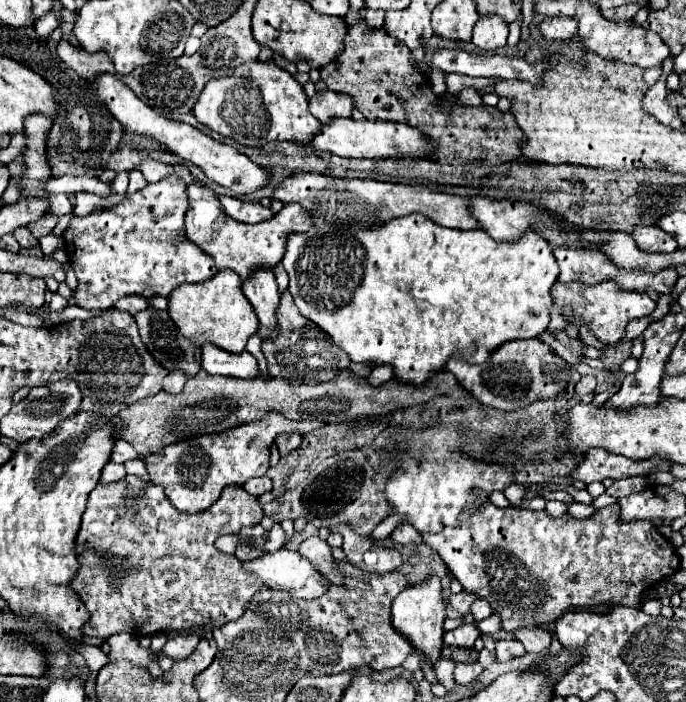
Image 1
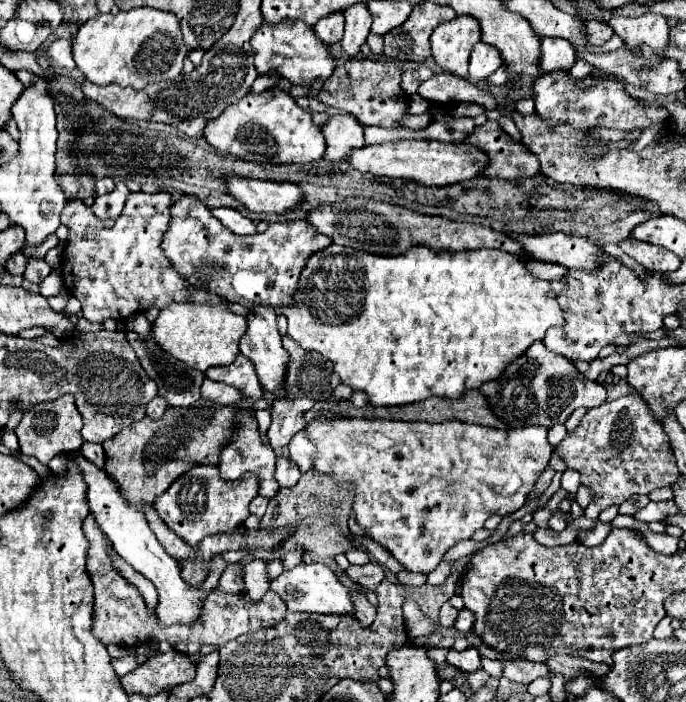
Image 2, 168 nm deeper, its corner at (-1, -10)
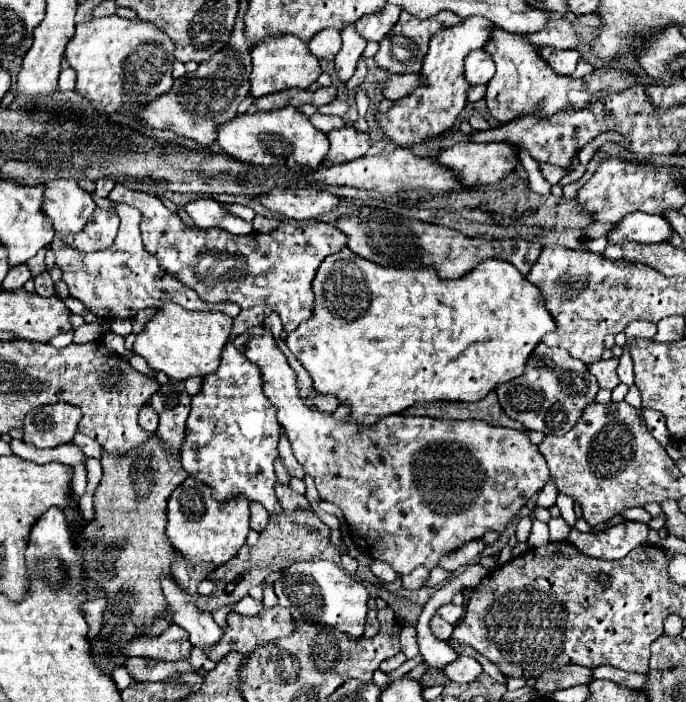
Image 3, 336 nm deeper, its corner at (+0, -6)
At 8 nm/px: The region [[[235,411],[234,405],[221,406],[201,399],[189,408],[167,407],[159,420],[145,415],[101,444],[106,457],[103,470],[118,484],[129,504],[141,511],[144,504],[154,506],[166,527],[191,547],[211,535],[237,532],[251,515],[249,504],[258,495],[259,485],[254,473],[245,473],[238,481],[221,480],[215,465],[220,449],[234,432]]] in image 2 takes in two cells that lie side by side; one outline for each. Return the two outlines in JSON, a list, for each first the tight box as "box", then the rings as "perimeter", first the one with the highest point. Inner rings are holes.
[{"box":[101,399,235,511],"perimeter":[[[201,399],[189,408],[167,407],[159,420],[152,420],[145,415],[142,420],[133,422],[131,426],[123,428],[119,434],[101,444],[106,457],[103,470],[118,484],[126,501],[143,511],[144,504],[153,506],[155,498],[166,492],[174,481],[191,468],[218,463],[220,449],[231,439],[231,434],[234,432],[235,411],[234,405],[221,406],[218,403]]]},{"box":[154,465,259,547],"perimeter":[[[199,465],[191,468],[174,481],[154,501],[154,508],[166,527],[191,547],[208,536],[237,532],[251,515],[249,504],[258,495],[259,485],[254,473],[245,473],[240,480],[221,480],[216,465]]]}]

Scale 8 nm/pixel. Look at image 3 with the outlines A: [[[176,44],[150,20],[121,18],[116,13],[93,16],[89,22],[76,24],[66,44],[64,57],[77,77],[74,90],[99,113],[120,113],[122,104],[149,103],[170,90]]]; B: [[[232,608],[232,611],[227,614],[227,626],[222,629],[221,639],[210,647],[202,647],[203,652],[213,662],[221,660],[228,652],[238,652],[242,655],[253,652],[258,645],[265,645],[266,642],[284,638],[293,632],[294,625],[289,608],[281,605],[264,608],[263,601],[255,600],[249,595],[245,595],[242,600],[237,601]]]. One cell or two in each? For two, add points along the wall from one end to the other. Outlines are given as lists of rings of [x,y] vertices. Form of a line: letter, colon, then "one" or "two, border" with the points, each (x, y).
A: one
B: two, border (263, 607), (252, 615), (232, 611)

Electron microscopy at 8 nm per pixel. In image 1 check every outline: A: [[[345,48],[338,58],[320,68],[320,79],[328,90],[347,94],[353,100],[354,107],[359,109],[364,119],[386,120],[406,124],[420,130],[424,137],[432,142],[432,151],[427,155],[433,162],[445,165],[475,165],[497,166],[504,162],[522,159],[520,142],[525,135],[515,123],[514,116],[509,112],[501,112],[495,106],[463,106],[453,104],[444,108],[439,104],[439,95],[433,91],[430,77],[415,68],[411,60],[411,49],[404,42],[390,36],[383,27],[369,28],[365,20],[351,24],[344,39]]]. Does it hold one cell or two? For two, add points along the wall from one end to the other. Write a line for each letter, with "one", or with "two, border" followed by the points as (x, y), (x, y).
A: one

